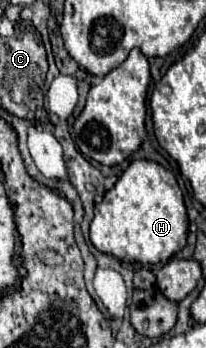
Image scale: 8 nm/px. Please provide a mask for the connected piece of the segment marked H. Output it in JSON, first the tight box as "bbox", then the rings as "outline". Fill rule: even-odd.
{"bbox":[91,161,187,265],"outline":[[[133,161],[103,201],[95,207],[91,221],[91,243],[119,261],[157,265],[167,263],[187,243],[187,211],[183,193],[171,171],[155,161]]]}

